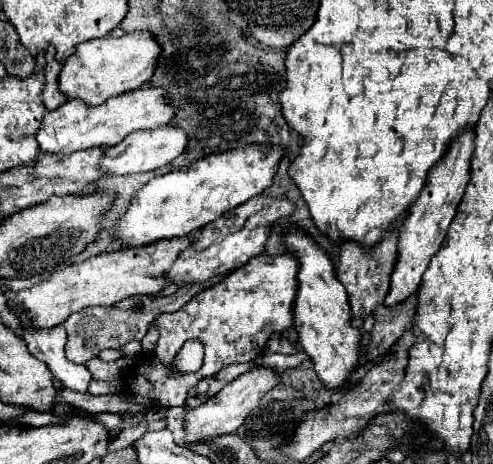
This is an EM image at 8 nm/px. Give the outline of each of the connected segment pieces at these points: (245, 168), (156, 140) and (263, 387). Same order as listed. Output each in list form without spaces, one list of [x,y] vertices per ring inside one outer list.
[[[254,145],[222,155],[210,155],[200,159],[194,167],[182,167],[178,171],[154,177],[140,191],[136,191],[130,207],[112,229],[112,239],[120,245],[120,249],[124,249],[150,245],[162,239],[188,237],[222,213],[242,205],[270,187],[280,157],[282,149]]]
[[[158,127],[158,129],[148,129],[148,131],[134,131],[128,137],[124,137],[118,145],[108,147],[104,157],[100,159],[100,169],[106,175],[134,175],[134,173],[146,173],[146,171],[156,171],[176,159],[178,155],[184,153],[186,147],[186,133],[176,127]]]
[[[258,367],[258,369],[252,369],[252,371],[244,373],[244,375],[240,375],[234,383],[228,383],[222,391],[212,395],[210,401],[206,401],[200,407],[190,409],[186,413],[184,441],[188,445],[194,445],[194,443],[206,443],[206,441],[210,441],[210,439],[214,439],[218,435],[234,433],[244,423],[244,419],[250,415],[250,411],[258,405],[262,395],[266,391],[270,391],[272,387],[276,387],[276,385],[278,385],[278,377],[270,367]]]

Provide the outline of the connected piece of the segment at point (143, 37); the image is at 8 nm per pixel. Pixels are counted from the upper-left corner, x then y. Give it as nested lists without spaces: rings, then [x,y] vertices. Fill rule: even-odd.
[[[134,31],[118,37],[100,37],[94,41],[80,43],[76,53],[64,61],[64,67],[58,77],[60,91],[68,99],[80,99],[88,107],[100,105],[110,97],[130,93],[142,87],[152,77],[156,69],[154,63],[160,55],[158,51],[160,47],[148,31]]]

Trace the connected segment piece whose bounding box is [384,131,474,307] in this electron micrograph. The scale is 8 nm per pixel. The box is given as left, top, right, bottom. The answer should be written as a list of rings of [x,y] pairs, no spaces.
[[[466,131],[464,135],[458,135],[458,141],[450,147],[446,159],[438,161],[438,165],[428,173],[428,181],[426,181],[426,187],[422,189],[422,195],[410,207],[410,213],[400,227],[396,265],[394,265],[394,271],[390,277],[390,291],[386,295],[384,305],[394,307],[394,303],[402,303],[406,297],[410,297],[418,291],[422,273],[426,271],[432,255],[442,245],[448,225],[454,219],[456,207],[458,207],[458,203],[464,195],[464,189],[468,185],[472,149],[474,149],[474,131]]]

